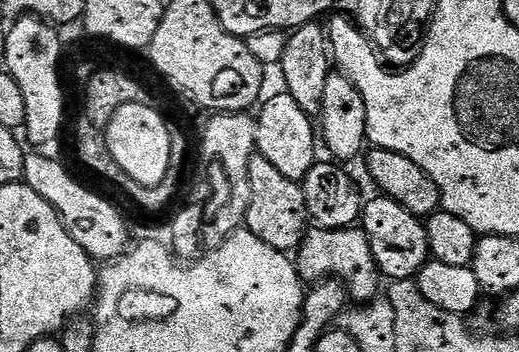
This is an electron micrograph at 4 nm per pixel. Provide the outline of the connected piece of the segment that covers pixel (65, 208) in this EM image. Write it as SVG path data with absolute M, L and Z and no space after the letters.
M48 153L25 154L23 182L59 213L66 233L70 233L70 237L74 237L74 241L82 245L82 249L91 259L94 261L119 259L130 247L128 227L124 224L119 209L110 200L103 199L98 192L83 187L58 160L44 154Z

